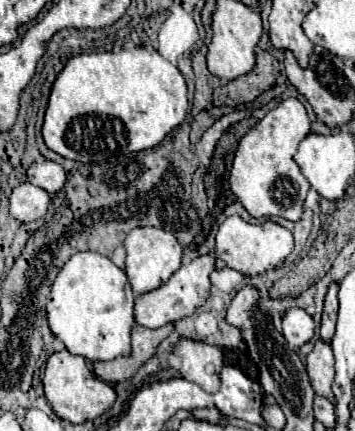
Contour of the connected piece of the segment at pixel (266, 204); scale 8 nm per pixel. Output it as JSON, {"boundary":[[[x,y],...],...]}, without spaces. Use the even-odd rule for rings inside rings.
{"boundary":[[[287,98],[279,102],[273,110],[265,114],[247,134],[239,140],[229,184],[231,192],[239,198],[245,210],[253,218],[261,216],[281,216],[287,220],[299,220],[303,212],[303,200],[309,192],[309,182],[301,174],[301,168],[295,162],[295,152],[299,142],[309,134],[311,124],[305,112],[305,106],[297,98]]]}

